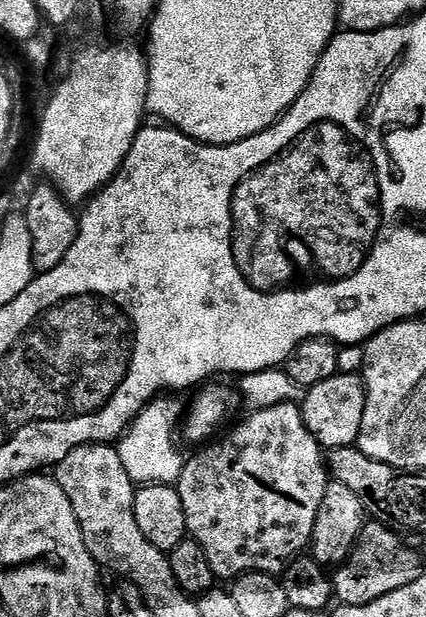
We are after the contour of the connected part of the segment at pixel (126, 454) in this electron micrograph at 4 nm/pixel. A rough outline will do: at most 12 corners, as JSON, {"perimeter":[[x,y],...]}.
{"perimeter":[[147,402],[118,442],[136,483],[175,485],[185,457],[175,446],[185,409]]}

